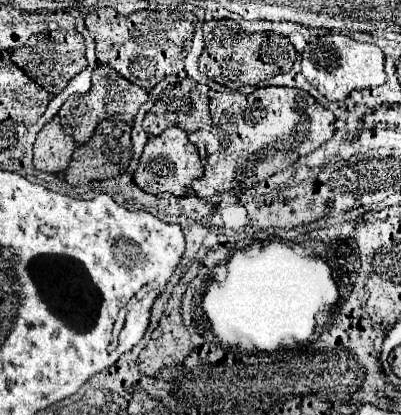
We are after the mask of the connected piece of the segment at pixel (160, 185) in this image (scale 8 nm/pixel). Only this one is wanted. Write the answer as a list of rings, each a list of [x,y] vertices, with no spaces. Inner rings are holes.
[[[168,128],[160,136],[150,138],[142,156],[140,166],[134,172],[134,182],[148,194],[162,194],[170,192],[174,196],[184,196],[192,182],[202,178],[204,168],[198,156],[198,148],[188,140],[186,132],[180,128]]]

